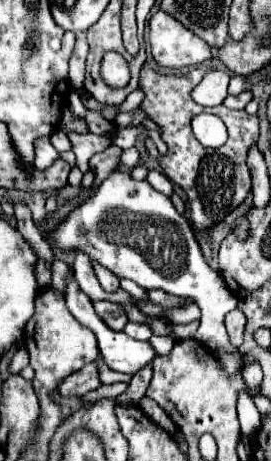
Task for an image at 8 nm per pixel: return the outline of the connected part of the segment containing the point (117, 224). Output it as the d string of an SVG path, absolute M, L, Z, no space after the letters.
M113 170L99 186L99 192L75 208L51 234L57 246L83 250L119 278L133 280L147 290L161 288L167 294L191 298L203 316L203 326L197 328L195 340L207 346L229 374L243 370L243 356L231 346L223 324L227 312L237 306L237 298L227 290L221 274L203 258L189 220L175 210L169 196L157 192L147 180L133 180L129 172Z

